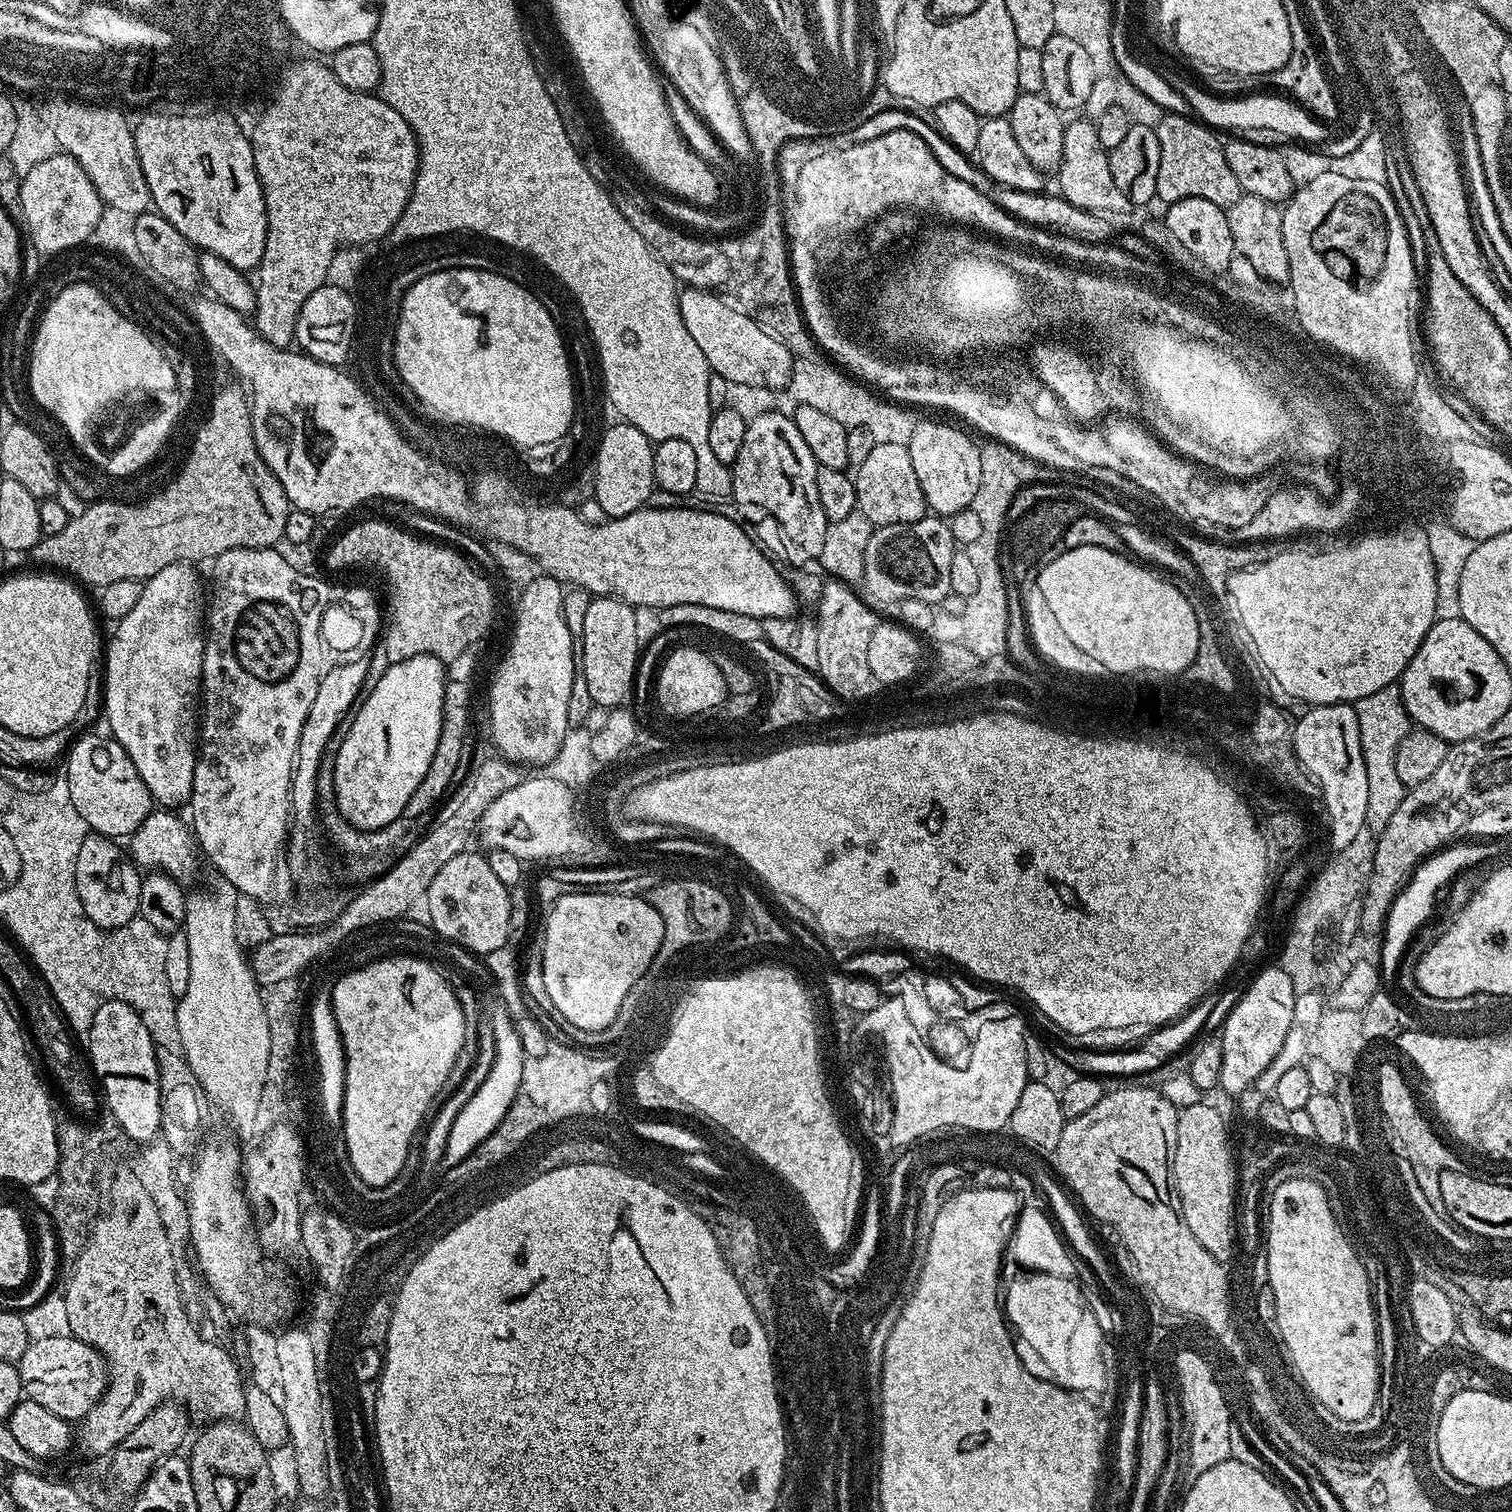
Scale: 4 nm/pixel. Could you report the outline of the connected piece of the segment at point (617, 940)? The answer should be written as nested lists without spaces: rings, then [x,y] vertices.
[[[568,890],[565,896],[560,896],[556,900],[556,905],[548,912],[548,921],[544,924],[544,937],[542,943],[546,949],[546,967],[545,982],[547,993],[550,994],[550,1002],[554,1002],[554,1006],[562,1014],[562,1018],[566,1018],[566,1022],[574,1022],[574,1026],[578,1026],[582,1030],[594,1030],[600,1032],[604,1027],[609,1027],[618,1017],[618,1010],[622,1007],[622,1002],[626,999],[626,994],[630,993],[630,988],[634,986],[647,968],[654,960],[654,956],[662,946],[662,918],[658,918],[658,910],[654,910],[654,906],[648,904],[647,899],[636,896],[619,896],[616,890]]]

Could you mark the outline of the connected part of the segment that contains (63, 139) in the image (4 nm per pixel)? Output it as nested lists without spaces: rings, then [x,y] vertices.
[[[52,98],[42,108],[42,115],[57,139],[59,151],[73,156],[82,170],[86,170],[105,205],[138,217],[149,211],[152,195],[150,186],[146,186],[146,174],[142,174],[142,162],[138,162],[138,150],[132,137],[134,128],[118,109],[103,107],[106,106],[100,102]]]

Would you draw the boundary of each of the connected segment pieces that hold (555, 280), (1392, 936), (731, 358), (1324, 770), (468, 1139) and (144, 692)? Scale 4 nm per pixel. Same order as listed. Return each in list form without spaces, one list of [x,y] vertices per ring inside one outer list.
[[[444,229],[444,232],[433,232],[432,236],[435,238],[432,251],[436,258],[434,264],[437,269],[485,269],[488,272],[502,274],[503,277],[508,277],[531,290],[546,306],[547,312],[554,318],[560,331],[569,336],[568,349],[575,375],[577,377],[595,375],[594,346],[591,336],[588,334],[584,315],[581,314],[580,303],[573,297],[573,292],[565,286],[563,276],[555,272],[555,269],[547,264],[547,261],[540,260],[534,252],[520,248],[519,245],[510,244],[507,240],[500,240],[491,233],[480,232],[479,229]]]
[[[1494,842],[1460,843],[1447,845],[1425,859],[1416,868],[1415,874],[1407,886],[1403,888],[1398,898],[1392,903],[1382,929],[1384,940],[1380,960],[1378,959],[1380,975],[1383,981],[1388,982],[1388,980],[1397,979],[1397,971],[1403,954],[1408,949],[1419,927],[1433,917],[1440,893],[1448,886],[1450,881],[1469,868],[1476,867],[1474,866],[1476,864],[1484,860],[1490,860],[1494,856],[1496,858],[1500,852],[1499,845]]]
[[[688,286],[678,294],[678,298],[686,330],[705,355],[713,373],[730,383],[766,386],[775,390],[787,387],[796,358],[783,342],[766,334],[748,315],[709,289]]]
[[[1351,703],[1318,704],[1307,709],[1308,713],[1295,721],[1292,728],[1293,746],[1299,760],[1309,777],[1320,783],[1320,792],[1324,795],[1324,808],[1328,811],[1328,828],[1332,831],[1333,849],[1339,850],[1353,842],[1360,829],[1368,821],[1368,787],[1366,786],[1366,762],[1362,762],[1362,746],[1358,738],[1358,718]]]
[[[499,1006],[495,1011],[494,1038],[496,1039],[496,1053],[494,1054],[493,1066],[486,1075],[486,1080],[482,1086],[475,1091],[474,1096],[470,1098],[466,1106],[462,1108],[461,1113],[454,1119],[454,1124],[450,1129],[450,1136],[446,1141],[445,1156],[442,1161],[445,1169],[458,1166],[484,1139],[496,1131],[501,1123],[507,1121],[507,1112],[511,1110],[512,1103],[516,1100],[522,1085],[525,1083],[524,1042],[526,1040],[515,1029],[510,1014],[503,1006]]]
[[[191,563],[171,564],[166,570],[158,570],[149,580],[143,581],[141,597],[137,605],[115,625],[116,633],[108,644],[108,669],[104,672],[104,712],[108,715],[108,728],[111,739],[118,741],[130,754],[138,774],[142,774],[142,782],[146,782],[146,790],[150,790],[153,801],[161,809],[176,810],[179,804],[187,805],[192,799],[194,786],[194,766],[198,755],[198,697],[202,692],[204,674],[204,641],[206,639],[206,596],[200,593],[200,576]]]

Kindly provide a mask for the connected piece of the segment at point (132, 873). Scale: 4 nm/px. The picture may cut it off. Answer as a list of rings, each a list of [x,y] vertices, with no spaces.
[[[88,834],[85,840],[79,841],[78,862],[74,866],[74,878],[78,898],[90,918],[99,928],[115,930],[124,928],[137,919],[140,907],[138,894],[142,872],[130,859],[129,853],[119,848],[111,836]]]

